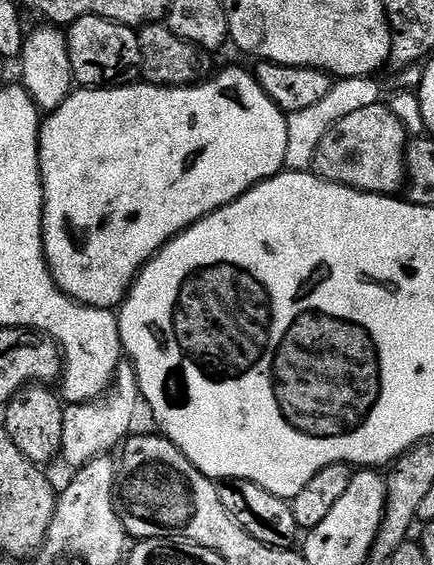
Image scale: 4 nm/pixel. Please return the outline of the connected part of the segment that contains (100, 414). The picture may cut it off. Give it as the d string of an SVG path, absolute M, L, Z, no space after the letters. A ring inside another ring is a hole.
M122 361L113 374L112 387L101 398L94 399L92 403L70 403L65 407L60 458L65 459L66 465L72 469L80 469L100 455L109 455L112 447L120 448L134 430L132 427L137 419L137 406L140 408L142 403L135 369L132 363Z

